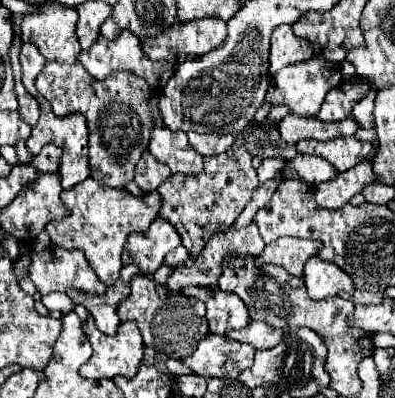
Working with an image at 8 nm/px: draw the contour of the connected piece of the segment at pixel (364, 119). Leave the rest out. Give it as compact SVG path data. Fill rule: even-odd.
M375 90L365 92L353 106L351 116L355 116L359 120L359 128L365 130L373 130L373 100L375 100Z

